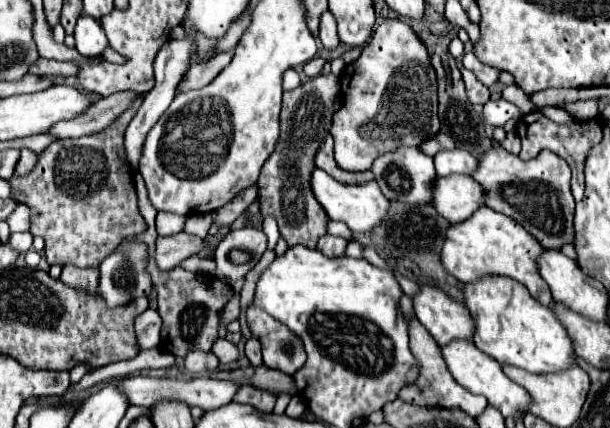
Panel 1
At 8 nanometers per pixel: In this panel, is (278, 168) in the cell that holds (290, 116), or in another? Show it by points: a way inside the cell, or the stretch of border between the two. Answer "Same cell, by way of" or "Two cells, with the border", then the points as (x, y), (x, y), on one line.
Same cell, by way of (292, 145)

